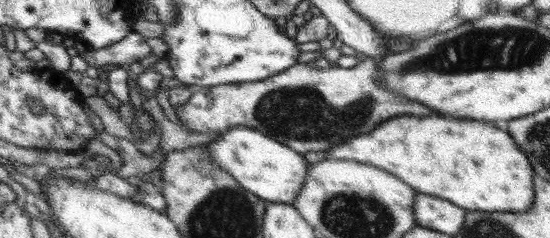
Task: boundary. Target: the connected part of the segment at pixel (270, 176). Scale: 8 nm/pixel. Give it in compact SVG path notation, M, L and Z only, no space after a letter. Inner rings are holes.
M238 126L221 132L216 140L207 144L207 149L211 149L213 163L217 167L266 203L294 203L310 165L303 153L297 152L291 144L266 137L251 127Z

